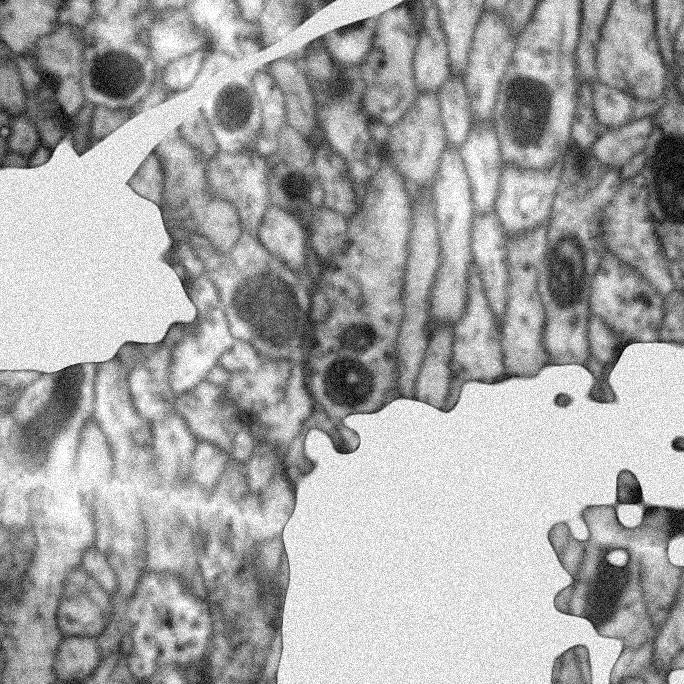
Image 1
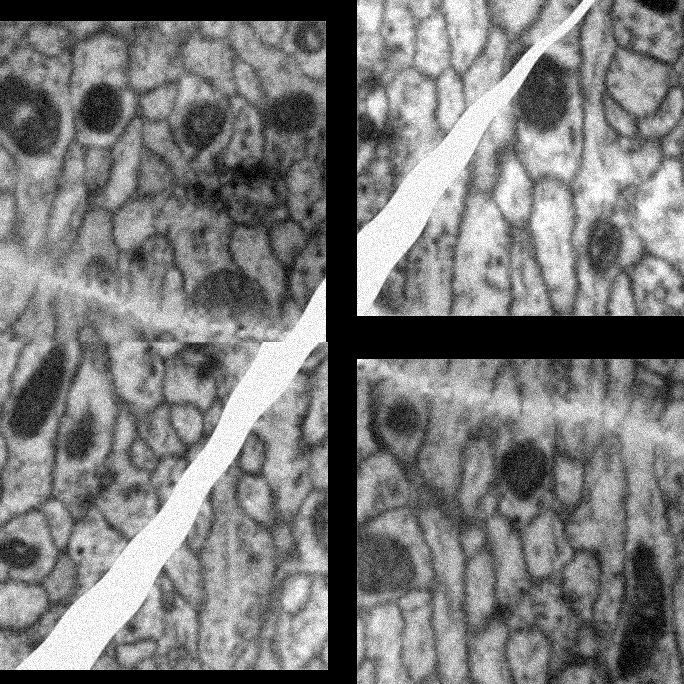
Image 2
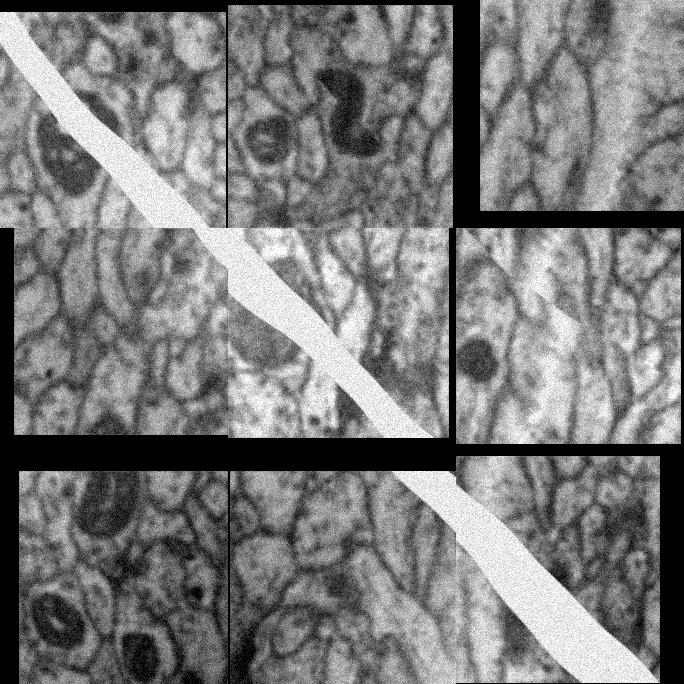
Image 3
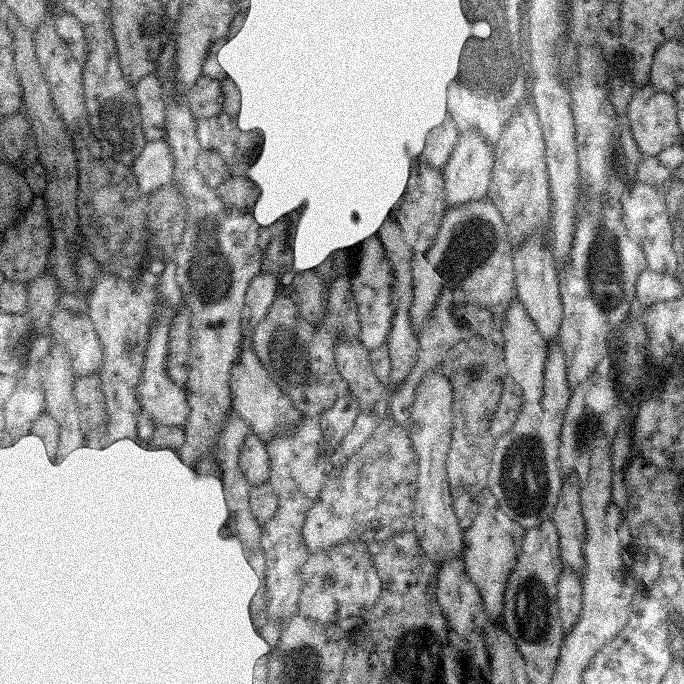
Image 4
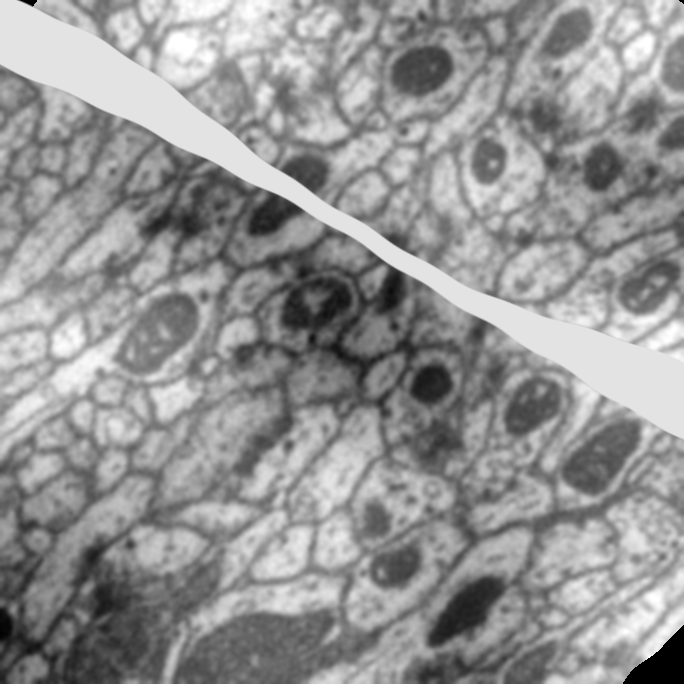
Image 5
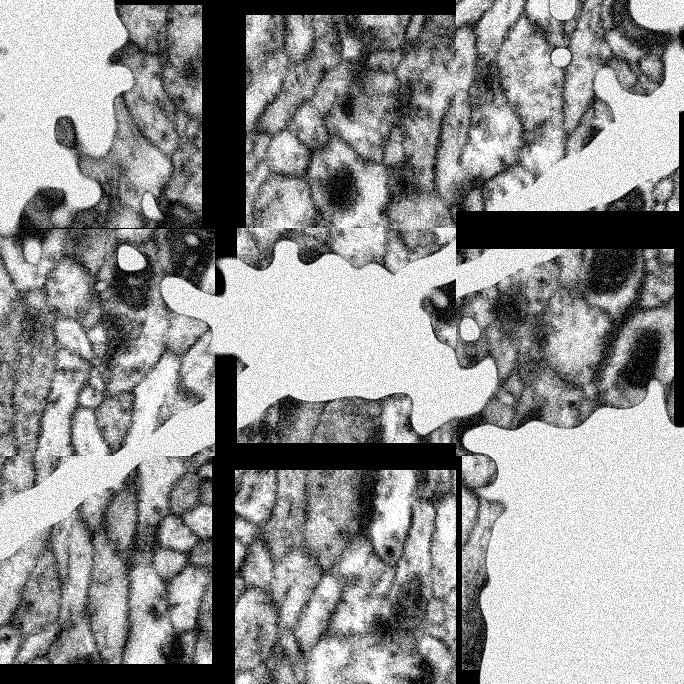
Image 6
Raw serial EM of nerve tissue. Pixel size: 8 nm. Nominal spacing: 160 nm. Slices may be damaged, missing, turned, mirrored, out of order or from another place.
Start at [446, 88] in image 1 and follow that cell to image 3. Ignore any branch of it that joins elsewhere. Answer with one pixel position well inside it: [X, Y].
[446, 149]

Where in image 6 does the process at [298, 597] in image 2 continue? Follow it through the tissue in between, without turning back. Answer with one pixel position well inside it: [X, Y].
[359, 105]

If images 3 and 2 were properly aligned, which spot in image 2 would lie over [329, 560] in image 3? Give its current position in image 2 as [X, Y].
[375, 539]

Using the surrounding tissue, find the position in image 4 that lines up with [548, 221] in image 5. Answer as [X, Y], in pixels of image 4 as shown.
[415, 584]

